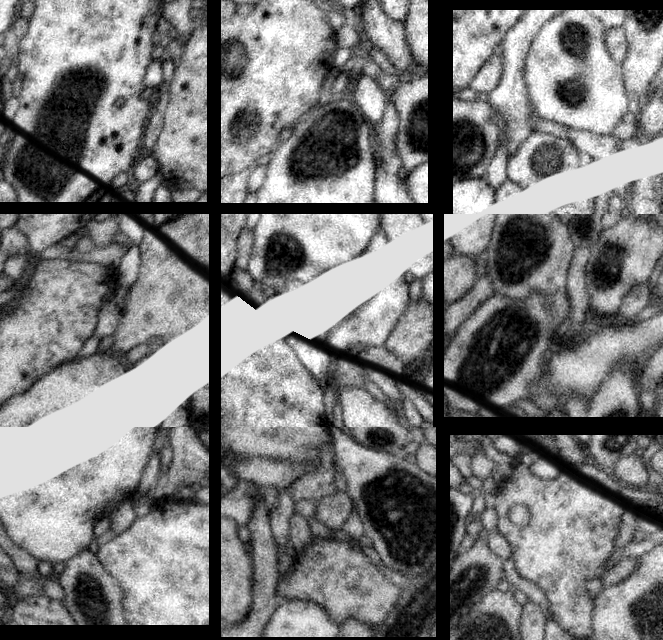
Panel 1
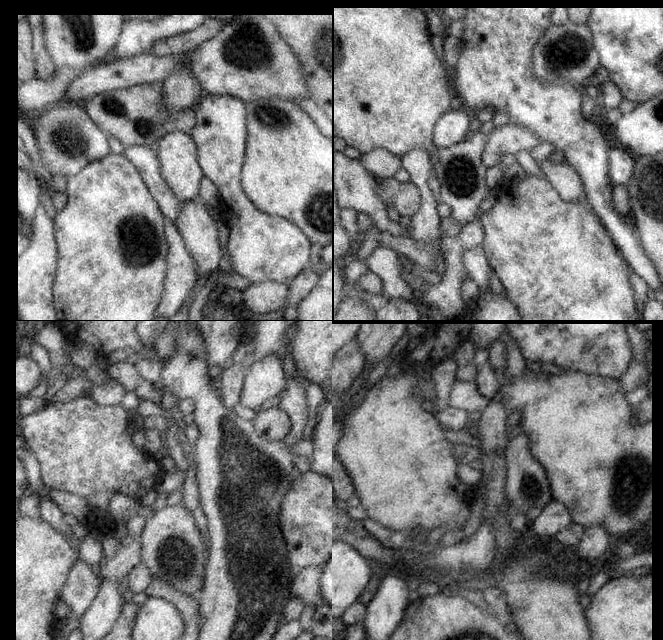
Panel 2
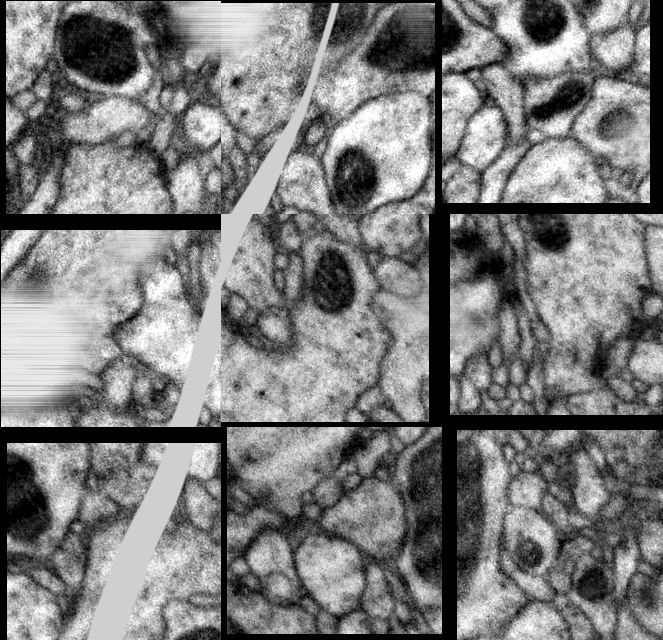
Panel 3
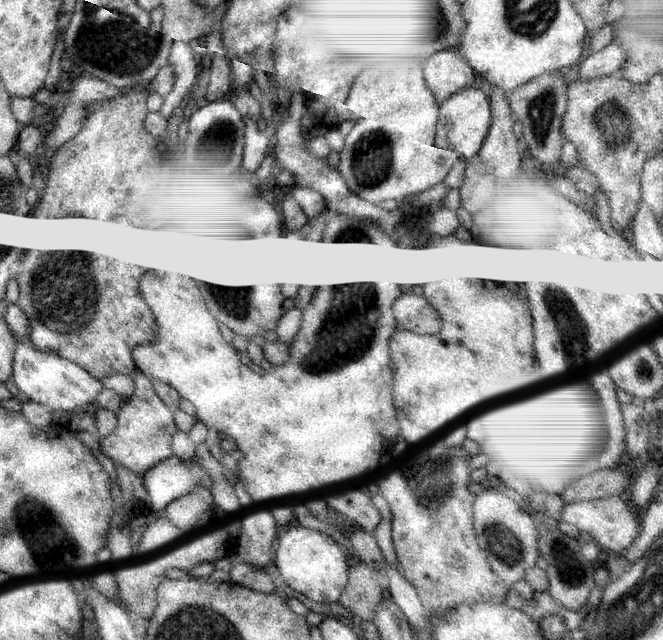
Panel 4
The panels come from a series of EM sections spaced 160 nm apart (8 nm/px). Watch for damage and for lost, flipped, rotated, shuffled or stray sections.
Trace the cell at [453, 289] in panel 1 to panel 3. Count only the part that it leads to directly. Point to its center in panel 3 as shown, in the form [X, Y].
[460, 194]

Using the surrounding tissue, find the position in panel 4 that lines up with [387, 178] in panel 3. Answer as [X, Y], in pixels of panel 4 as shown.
[410, 170]

